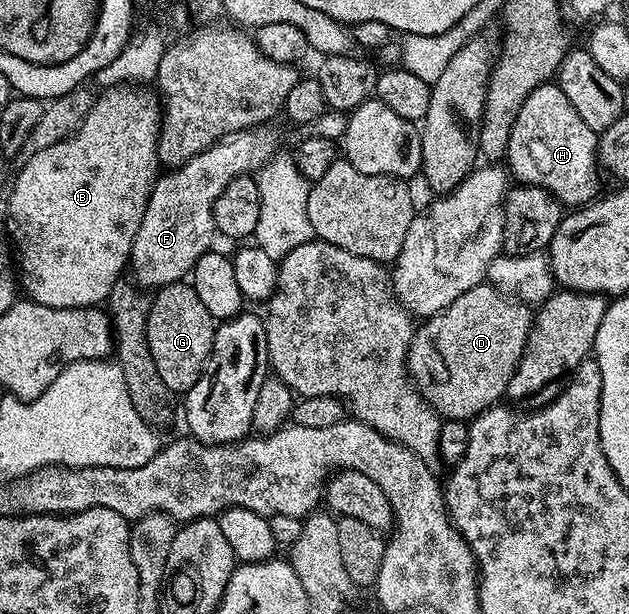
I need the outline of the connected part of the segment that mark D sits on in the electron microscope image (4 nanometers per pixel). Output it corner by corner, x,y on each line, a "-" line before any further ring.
484,281
461,293
457,301
453,301
436,315
420,322
409,345
407,369
431,408
444,420
470,421
487,408
496,406
506,396
509,381
521,361
531,332
532,318
533,311
528,304
504,295
502,291

